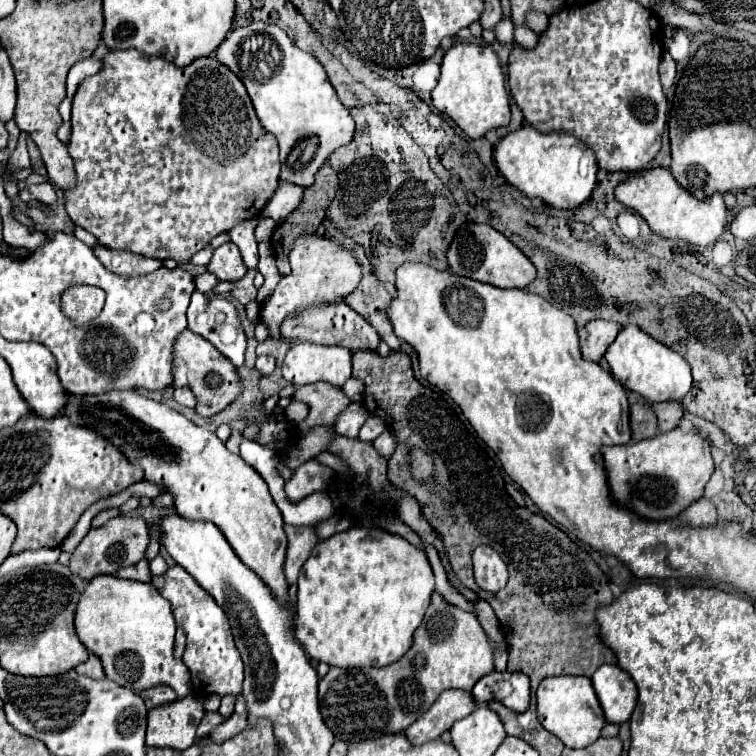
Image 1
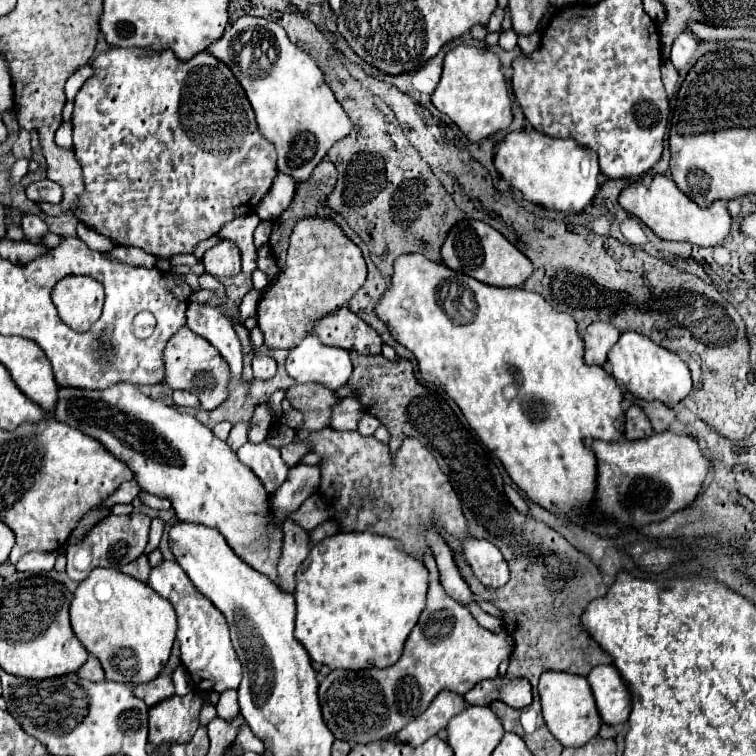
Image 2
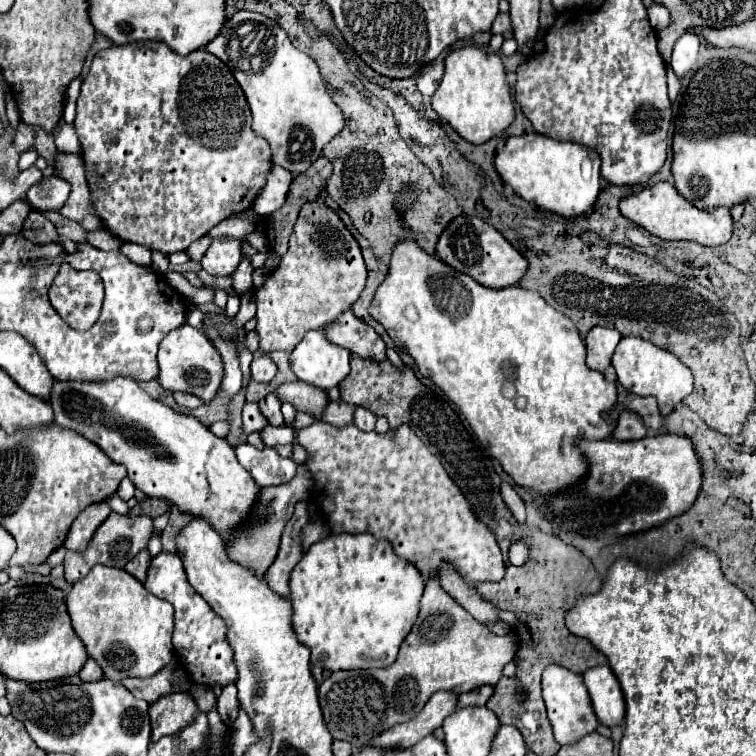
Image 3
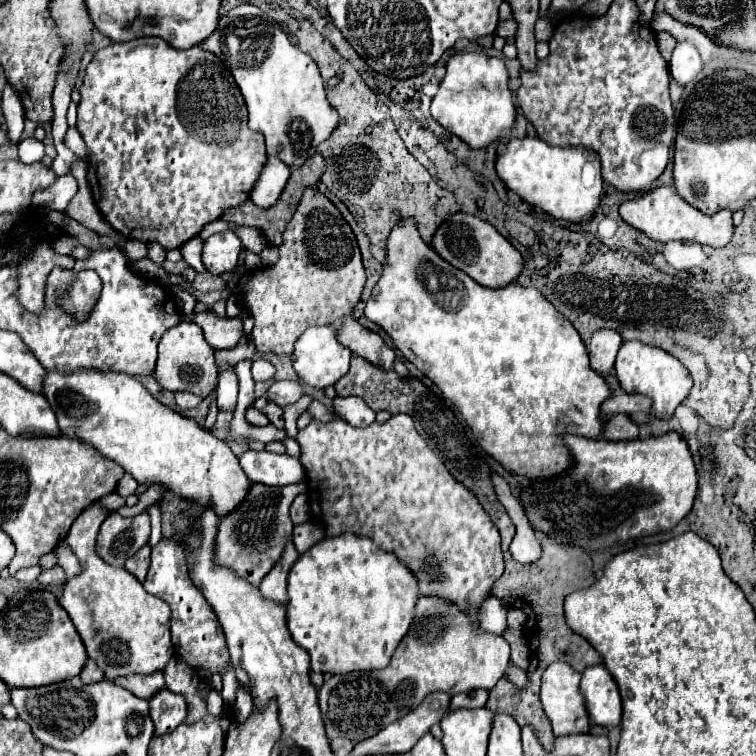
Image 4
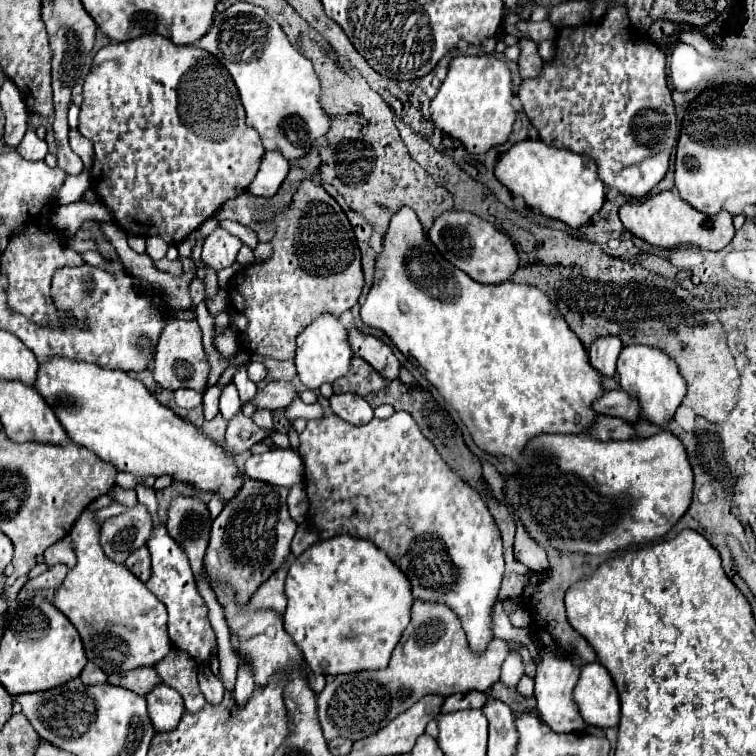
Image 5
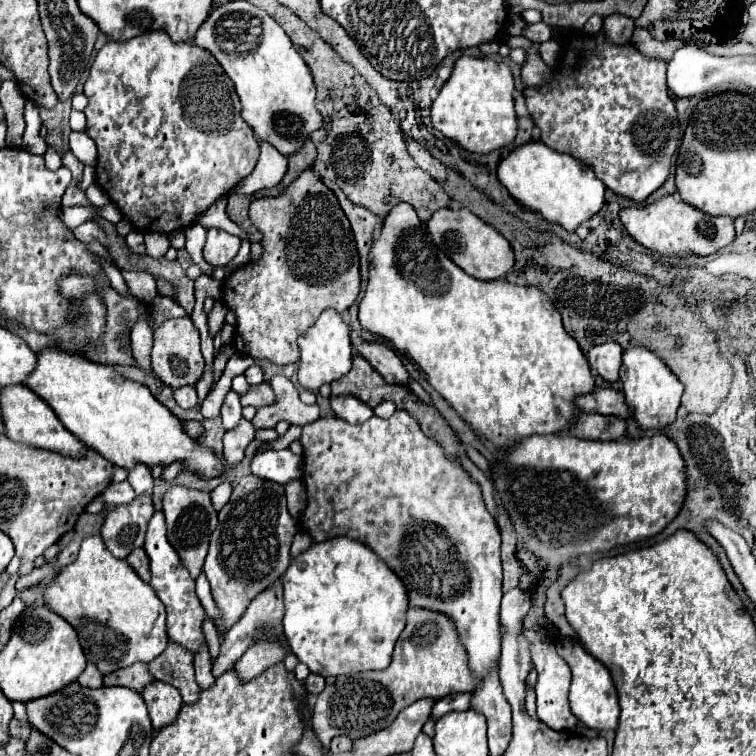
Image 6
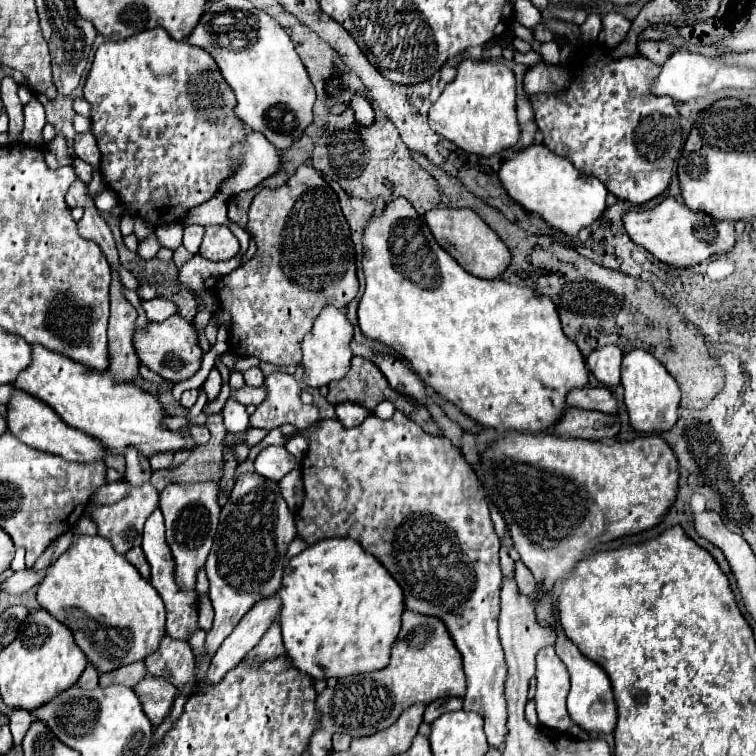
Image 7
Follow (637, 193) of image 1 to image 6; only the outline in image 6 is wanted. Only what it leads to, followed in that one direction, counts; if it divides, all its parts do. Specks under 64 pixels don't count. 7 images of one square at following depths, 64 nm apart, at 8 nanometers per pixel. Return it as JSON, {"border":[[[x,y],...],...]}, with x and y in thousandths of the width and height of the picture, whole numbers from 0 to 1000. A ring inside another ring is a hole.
{"border":[[[889,257],[876,259],[865,270],[854,270],[849,275],[833,272],[820,278],[820,291],[831,310],[854,325],[862,333],[870,333],[876,339],[902,339],[902,336],[923,336],[923,339],[937,339],[947,336],[952,328],[963,325],[971,317],[971,296],[966,286],[937,286],[918,272],[892,262]]]}

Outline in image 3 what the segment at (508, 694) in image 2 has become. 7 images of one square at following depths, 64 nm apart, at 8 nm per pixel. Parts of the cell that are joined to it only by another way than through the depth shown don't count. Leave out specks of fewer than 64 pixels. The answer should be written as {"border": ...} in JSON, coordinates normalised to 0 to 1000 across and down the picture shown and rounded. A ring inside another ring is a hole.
{"border":[[[640,905],[640,907],[619,915],[619,918],[608,918],[606,934],[608,937],[614,937],[614,934],[640,934],[646,929],[646,923],[651,921],[651,915],[653,915],[653,907]]]}

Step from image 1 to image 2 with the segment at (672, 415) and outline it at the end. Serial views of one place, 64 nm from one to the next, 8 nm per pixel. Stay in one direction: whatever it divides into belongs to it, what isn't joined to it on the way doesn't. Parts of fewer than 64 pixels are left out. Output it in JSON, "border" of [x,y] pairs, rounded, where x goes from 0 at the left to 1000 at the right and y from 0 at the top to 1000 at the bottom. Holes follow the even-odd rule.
{"border":[[[844,529],[844,534],[847,534],[847,537],[852,540],[852,545],[857,548],[865,571],[878,571],[878,569],[884,569],[884,563],[889,561],[889,556],[894,553],[894,542],[878,537],[878,534],[870,532],[870,529],[865,529],[865,532]]]}

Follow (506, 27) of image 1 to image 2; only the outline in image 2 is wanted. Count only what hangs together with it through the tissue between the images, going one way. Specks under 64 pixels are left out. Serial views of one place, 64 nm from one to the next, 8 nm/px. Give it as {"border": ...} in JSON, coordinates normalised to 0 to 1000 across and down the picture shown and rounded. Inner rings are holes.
{"border":[[[675,37],[675,40],[664,40],[664,42],[661,42],[659,58],[661,58],[667,66],[677,66],[677,63],[683,63],[683,53],[685,53],[685,48],[683,48],[683,42],[677,42],[677,37]]]}

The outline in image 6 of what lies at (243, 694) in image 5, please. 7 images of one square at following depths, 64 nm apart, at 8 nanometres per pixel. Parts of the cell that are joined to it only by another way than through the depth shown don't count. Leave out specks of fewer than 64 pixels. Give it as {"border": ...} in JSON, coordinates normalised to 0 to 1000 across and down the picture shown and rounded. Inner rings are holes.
{"border":[[[341,849],[328,857],[328,862],[312,876],[310,886],[317,897],[336,899],[339,894],[344,894],[344,889],[349,889],[349,884],[376,873],[376,868],[378,857],[370,849]]]}

